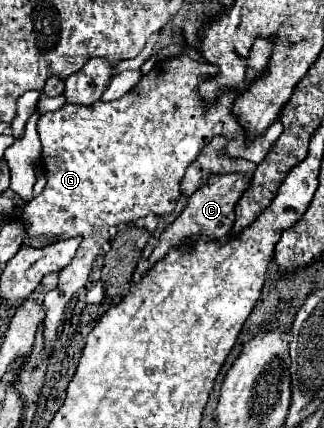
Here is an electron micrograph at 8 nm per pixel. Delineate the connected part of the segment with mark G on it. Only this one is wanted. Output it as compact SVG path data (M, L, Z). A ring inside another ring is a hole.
M183 53L175 59L169 61L159 61L155 65L155 71L147 73L141 77L141 81L127 91L121 99L115 101L95 101L89 107L79 107L65 103L59 111L45 113L41 115L37 123L39 139L43 145L43 171L47 177L47 185L41 195L33 197L21 215L21 221L25 225L27 235L43 239L51 237L53 241L61 241L67 237L83 237L83 243L79 245L73 261L59 271L59 283L51 293L45 295L43 299L43 311L45 311L45 321L43 321L43 337L45 337L45 351L51 355L55 341L57 341L57 327L63 319L65 305L71 299L71 295L87 285L89 273L93 269L93 263L101 251L101 245L109 241L109 229L119 223L131 223L147 215L163 217L169 215L177 199L181 195L179 183L191 165L193 159L201 153L201 149L213 139L213 137L225 137L225 151L223 155L227 157L243 157L253 163L261 163L271 149L271 145L279 139L283 127L279 119L263 133L259 135L249 147L245 147L245 131L237 123L237 119L231 115L231 103L235 101L235 95L225 93L219 97L215 107L209 107L209 111L203 107L199 95L197 95L197 83L203 77L215 75L217 67L211 63L201 63L199 59Z

